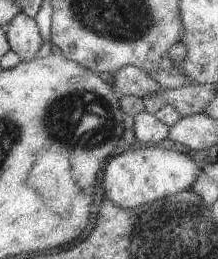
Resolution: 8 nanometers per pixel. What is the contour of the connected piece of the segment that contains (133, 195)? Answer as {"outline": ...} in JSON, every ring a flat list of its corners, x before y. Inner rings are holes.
{"outline":[[146,145,144,148,128,149,110,158,110,164,106,164,106,176,102,180,102,191,105,198,114,202,116,206,124,209,136,208,164,196,172,197,188,191,194,186,201,172,200,164,188,154]]}

